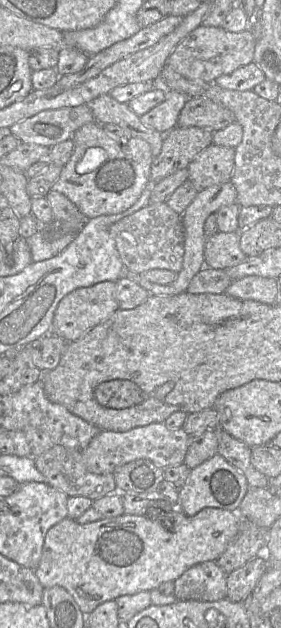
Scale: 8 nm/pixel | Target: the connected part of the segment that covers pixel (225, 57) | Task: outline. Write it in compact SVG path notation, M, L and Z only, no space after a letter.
M201 24L179 42L166 64L188 80L214 83L218 77L253 62L255 44L256 39L250 31L230 32Z

